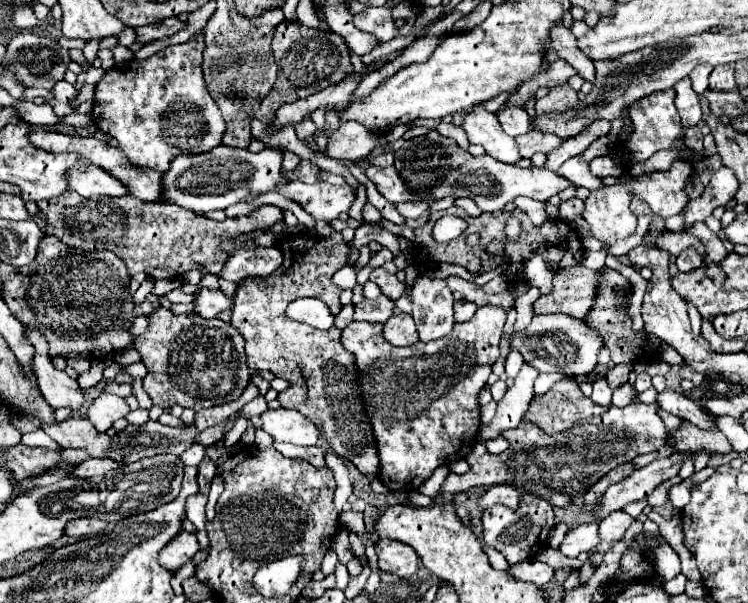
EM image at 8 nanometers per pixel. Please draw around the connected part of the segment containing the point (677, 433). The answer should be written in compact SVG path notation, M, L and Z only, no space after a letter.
M682 422L678 430L668 432L668 446L676 448L678 452L702 452L708 450L726 454L732 450L730 442L720 430L700 430L698 426L692 426L692 422Z

